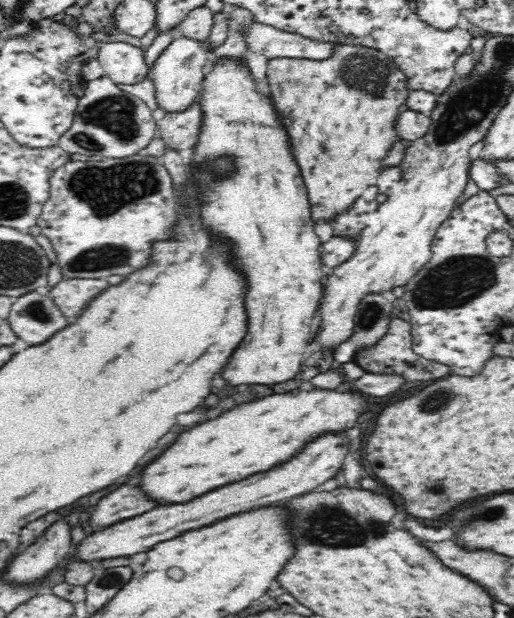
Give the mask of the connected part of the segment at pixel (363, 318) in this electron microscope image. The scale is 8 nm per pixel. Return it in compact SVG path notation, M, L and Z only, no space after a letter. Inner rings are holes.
M365 293L357 305L356 316L352 324L351 338L348 338L333 352L333 360L355 361L356 352L365 344L372 345L385 334L388 322L393 318L392 297L383 293Z

